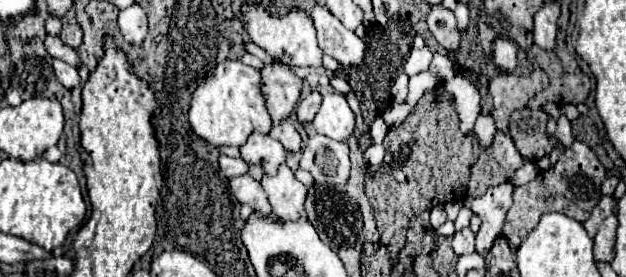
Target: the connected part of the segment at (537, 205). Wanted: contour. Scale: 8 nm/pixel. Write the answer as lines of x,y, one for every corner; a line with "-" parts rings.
575,141
569,149
565,149
565,153
559,157
559,161
553,167
539,171
539,175
533,181
517,187
517,191
513,193
513,205
507,211
507,219
501,229
501,235
509,241
509,247
517,251
523,239
535,229
543,213
557,211
557,213
569,215
571,219
579,223
587,221
591,215
591,209
601,199
603,181
605,181
605,167
599,163
591,147
583,141

